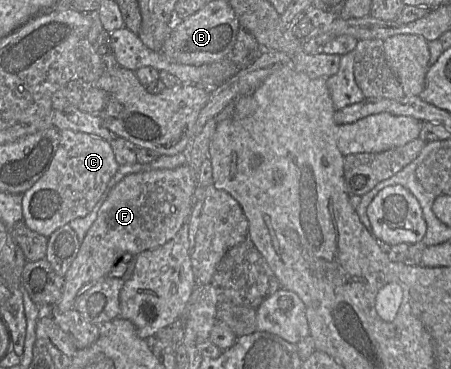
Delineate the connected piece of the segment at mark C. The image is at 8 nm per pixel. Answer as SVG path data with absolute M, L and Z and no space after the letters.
M62 129L55 155L44 174L23 194L23 220L38 234L49 236L75 218L86 216L104 193L119 164L110 142L88 133Z

